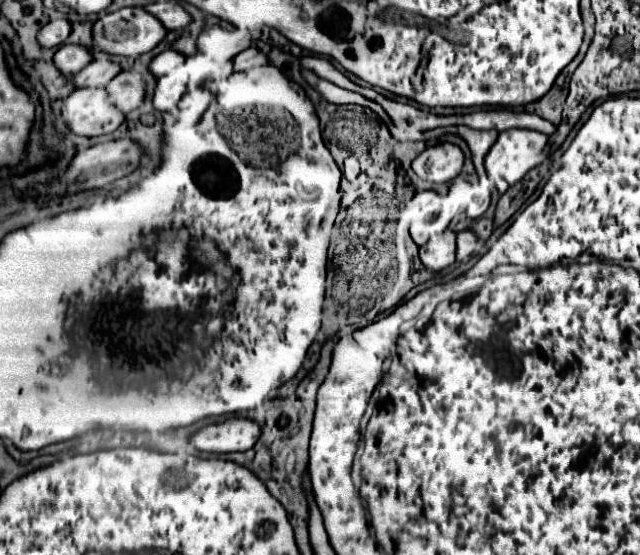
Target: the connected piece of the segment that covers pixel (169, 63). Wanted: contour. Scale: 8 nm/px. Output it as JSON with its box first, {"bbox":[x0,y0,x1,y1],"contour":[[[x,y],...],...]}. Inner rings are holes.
{"bbox":[149,51,185,77],"contour":[[[165,51],[165,53],[157,55],[157,57],[153,57],[153,63],[149,63],[149,69],[153,71],[155,77],[161,77],[167,71],[175,69],[177,65],[181,65],[181,61],[185,61],[185,57],[181,53],[177,53],[177,51]]]}

